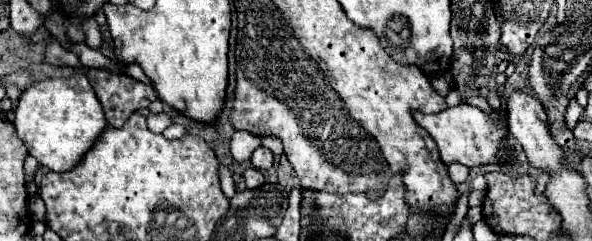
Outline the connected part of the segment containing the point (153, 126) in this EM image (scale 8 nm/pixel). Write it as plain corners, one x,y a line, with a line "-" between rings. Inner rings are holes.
162,112
162,114
150,114
150,116
146,118
146,122
148,122
150,132
158,132
158,134
162,134
162,130
172,124
170,116
166,116
164,112

